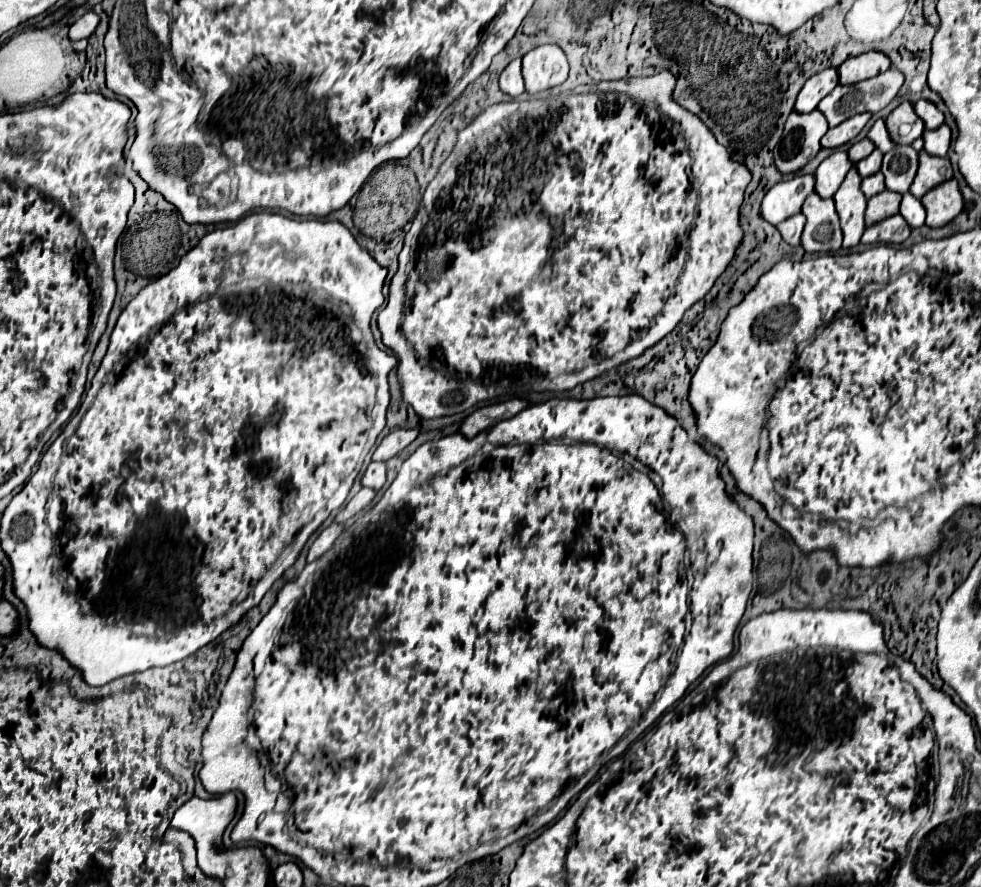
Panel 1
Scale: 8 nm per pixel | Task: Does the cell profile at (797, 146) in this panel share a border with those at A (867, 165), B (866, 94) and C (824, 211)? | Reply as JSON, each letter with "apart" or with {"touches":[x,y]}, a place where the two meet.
{"A":"apart","B":{"touches":[823,117]},"C":"apart"}

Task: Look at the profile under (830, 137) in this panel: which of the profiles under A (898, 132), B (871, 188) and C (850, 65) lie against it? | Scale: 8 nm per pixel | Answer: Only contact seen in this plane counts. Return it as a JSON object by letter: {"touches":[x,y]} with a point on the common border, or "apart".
{"A":"apart","B":"apart","C":"apart"}

